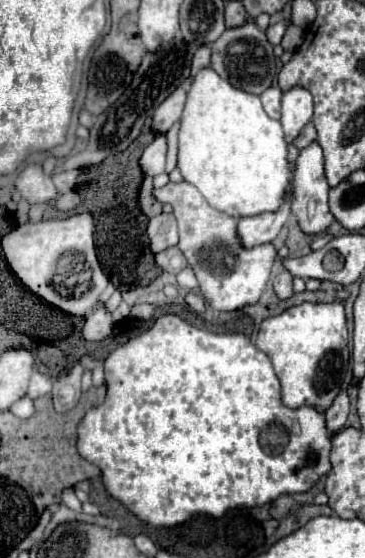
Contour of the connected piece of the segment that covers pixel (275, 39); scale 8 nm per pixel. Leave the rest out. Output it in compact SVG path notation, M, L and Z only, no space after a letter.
M279 22L279 24L273 24L273 26L269 26L267 30L265 30L265 34L267 34L267 40L273 44L273 46L278 45L281 42L281 38L283 38L283 34L285 34L285 28L289 26L289 22Z

